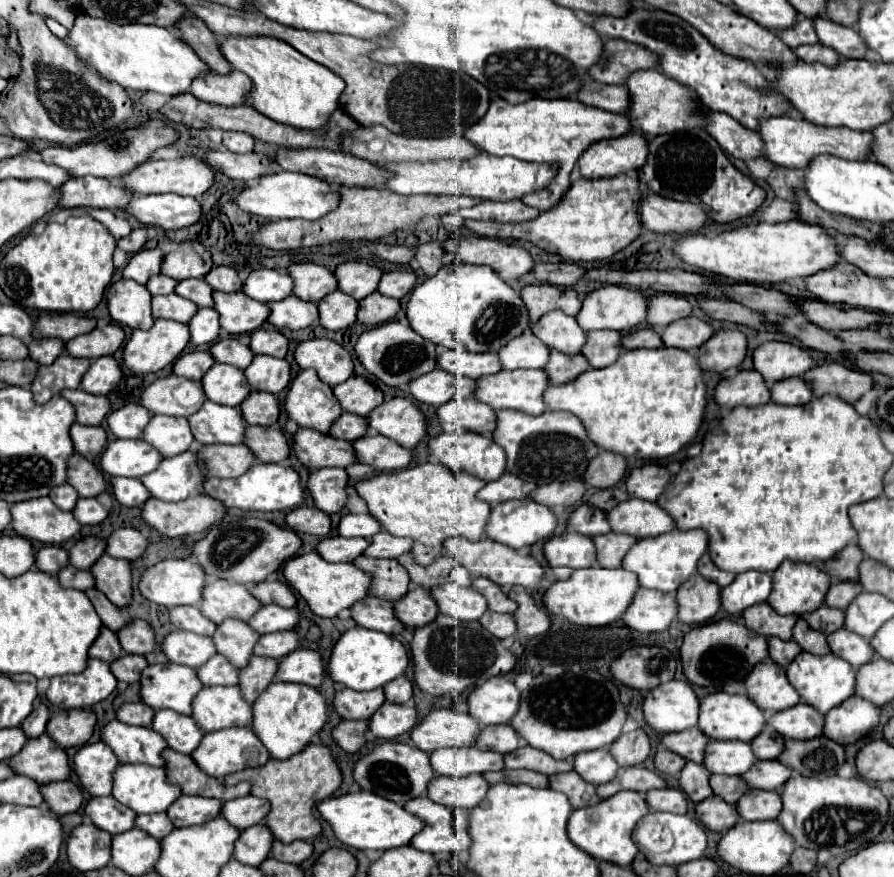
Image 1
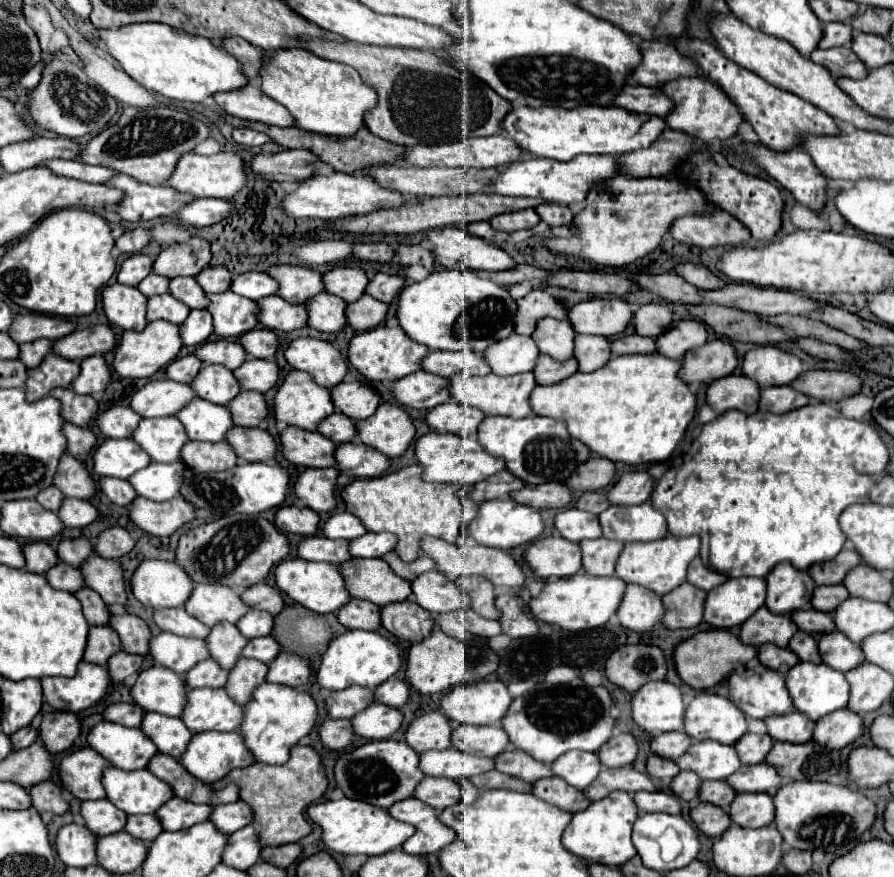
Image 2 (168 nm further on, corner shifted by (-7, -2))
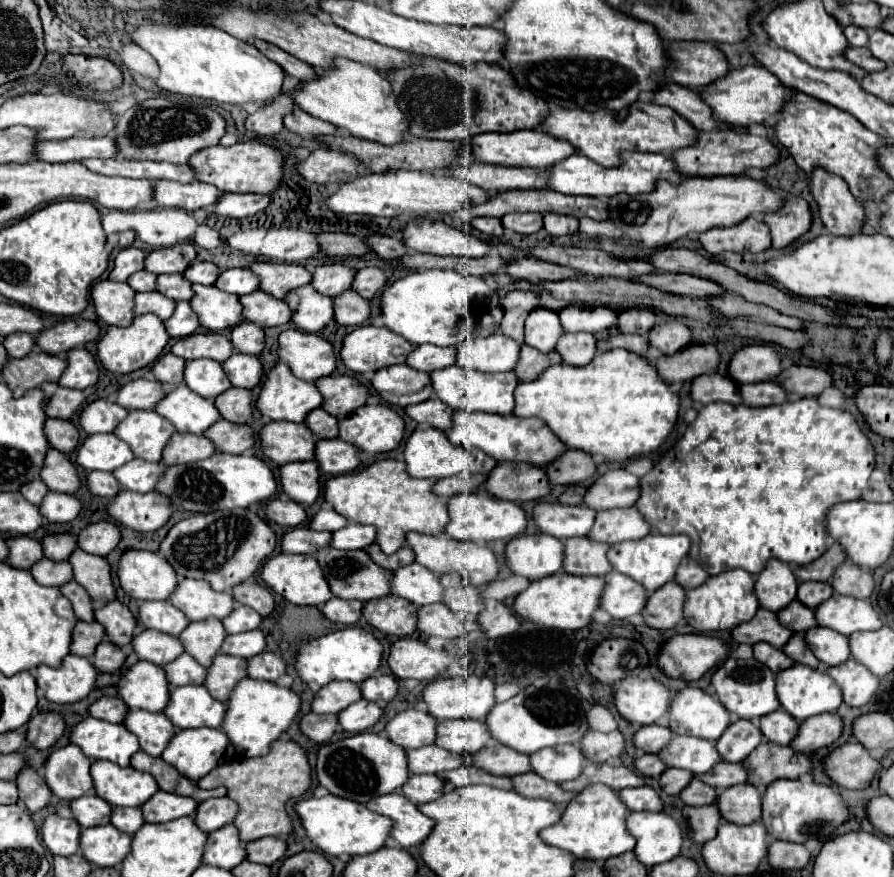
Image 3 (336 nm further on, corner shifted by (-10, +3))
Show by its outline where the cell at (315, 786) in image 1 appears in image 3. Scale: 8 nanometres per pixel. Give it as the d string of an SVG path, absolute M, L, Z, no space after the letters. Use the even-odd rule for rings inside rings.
M274 742L270 754L260 758L246 758L230 764L222 764L206 774L204 780L198 782L202 788L218 788L226 786L228 796L234 798L240 806L234 824L240 830L242 842L252 842L264 836L288 838L292 834L292 818L286 812L286 804L292 798L300 798L312 784L312 768L304 748L296 742Z

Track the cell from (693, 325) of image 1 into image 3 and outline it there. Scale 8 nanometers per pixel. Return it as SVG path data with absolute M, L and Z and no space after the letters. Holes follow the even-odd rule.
M672 320L672 322L654 326L654 330L650 330L648 340L650 340L650 346L656 346L666 356L672 356L692 342L692 330L686 324Z

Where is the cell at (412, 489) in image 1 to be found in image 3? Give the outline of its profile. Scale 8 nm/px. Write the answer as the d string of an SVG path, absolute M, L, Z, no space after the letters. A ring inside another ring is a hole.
M378 460L372 466L362 468L358 472L330 478L326 482L324 498L350 522L376 526L378 544L386 554L394 554L404 546L408 532L420 532L432 536L444 534L450 516L446 500L442 500L432 492L432 486L436 482L438 480L434 478L428 480L410 478L410 474L406 472L406 462Z

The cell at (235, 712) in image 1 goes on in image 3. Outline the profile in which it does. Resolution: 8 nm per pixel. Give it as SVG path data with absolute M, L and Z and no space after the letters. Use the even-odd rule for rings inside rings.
M180 686L170 692L170 706L164 714L178 728L220 728L226 718L226 702L210 696L206 686Z

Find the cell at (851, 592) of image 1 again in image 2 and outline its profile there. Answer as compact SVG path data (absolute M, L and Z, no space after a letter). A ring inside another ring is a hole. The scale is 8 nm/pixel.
M831 585L831 587L815 587L815 595L811 597L811 607L819 611L833 611L841 601L849 597L847 589L843 585Z

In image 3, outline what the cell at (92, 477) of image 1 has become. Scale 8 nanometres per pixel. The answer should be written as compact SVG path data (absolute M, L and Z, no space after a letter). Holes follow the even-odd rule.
M50 448L46 454L46 462L40 478L46 482L50 490L64 492L64 494L76 494L78 488L82 486L76 466L70 462L66 454L54 448Z

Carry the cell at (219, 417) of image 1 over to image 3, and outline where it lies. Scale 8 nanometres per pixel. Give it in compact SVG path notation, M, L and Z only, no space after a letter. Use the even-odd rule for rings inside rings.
M188 386L170 390L156 406L156 412L168 418L178 432L190 434L204 434L214 422L220 420L214 400L194 394Z

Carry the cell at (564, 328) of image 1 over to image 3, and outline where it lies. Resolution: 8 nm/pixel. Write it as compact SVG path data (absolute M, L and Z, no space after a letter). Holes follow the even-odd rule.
M538 308L538 310L530 312L530 316L526 318L526 338L524 338L524 342L528 346L544 352L544 354L548 354L556 348L562 334L564 334L564 328L560 324L560 318L552 310Z

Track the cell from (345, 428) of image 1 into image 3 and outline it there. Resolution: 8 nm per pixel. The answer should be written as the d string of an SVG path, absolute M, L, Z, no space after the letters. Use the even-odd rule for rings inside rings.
M316 408L308 414L306 426L318 436L318 438L338 438L338 420L330 416L326 410Z

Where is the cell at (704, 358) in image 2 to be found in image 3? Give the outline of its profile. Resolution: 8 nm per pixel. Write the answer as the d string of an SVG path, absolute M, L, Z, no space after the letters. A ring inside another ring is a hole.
M692 344L678 354L660 356L658 360L650 360L658 368L658 374L674 384L682 380L694 380L702 374L716 372L720 366L720 352L712 344Z

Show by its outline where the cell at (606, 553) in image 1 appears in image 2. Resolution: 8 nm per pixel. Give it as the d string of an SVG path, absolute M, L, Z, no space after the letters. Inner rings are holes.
M605 537L587 539L579 543L583 551L583 571L597 577L615 575L615 561L623 549L623 543Z

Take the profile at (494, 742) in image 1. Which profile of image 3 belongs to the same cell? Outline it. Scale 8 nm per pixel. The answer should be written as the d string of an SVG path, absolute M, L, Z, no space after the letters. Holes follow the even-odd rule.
M442 720L438 724L436 744L458 754L476 754L490 740L488 724L480 720Z

